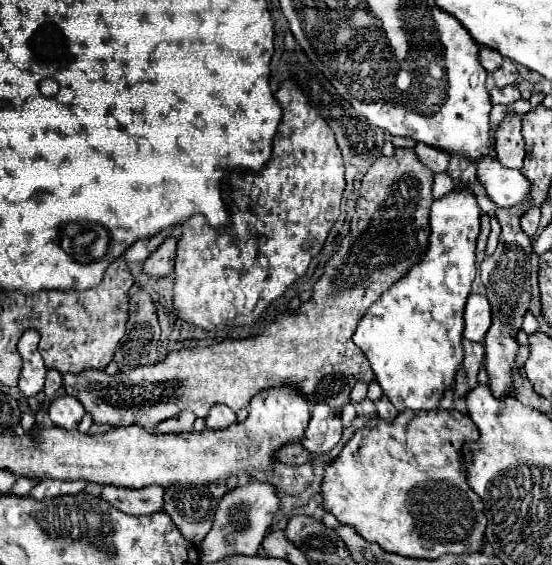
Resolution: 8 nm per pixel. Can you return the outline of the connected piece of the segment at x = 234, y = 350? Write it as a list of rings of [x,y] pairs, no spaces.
[[[396,149],[394,157],[376,159],[364,175],[360,197],[356,201],[356,213],[350,221],[350,233],[342,239],[340,249],[326,263],[324,275],[316,281],[312,297],[300,305],[296,315],[276,315],[272,325],[254,337],[226,339],[210,347],[174,351],[160,363],[136,367],[130,371],[118,371],[114,377],[98,369],[88,369],[80,375],[66,373],[62,377],[64,391],[76,397],[84,405],[92,421],[98,425],[140,425],[148,431],[152,431],[152,427],[156,427],[164,419],[176,415],[176,411],[188,409],[198,417],[206,419],[210,407],[216,403],[224,403],[232,411],[244,409],[256,393],[278,385],[294,385],[310,399],[310,403],[326,403],[332,409],[342,409],[346,403],[350,403],[348,387],[354,387],[356,381],[374,381],[368,359],[352,343],[358,321],[394,281],[408,273],[410,265],[414,265],[418,261],[418,255],[422,255],[428,247],[428,217],[430,205],[434,201],[432,181],[434,173],[418,161],[414,149]]]

